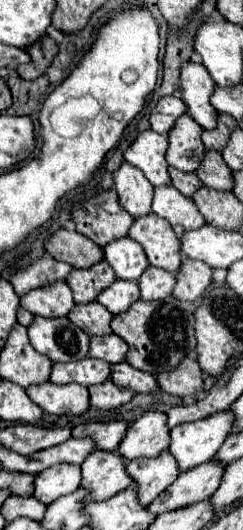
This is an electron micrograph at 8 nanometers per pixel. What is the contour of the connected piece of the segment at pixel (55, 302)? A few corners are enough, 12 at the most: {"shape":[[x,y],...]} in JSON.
{"shape":[[67,282],[21,296],[33,316],[67,318],[75,302]]}

